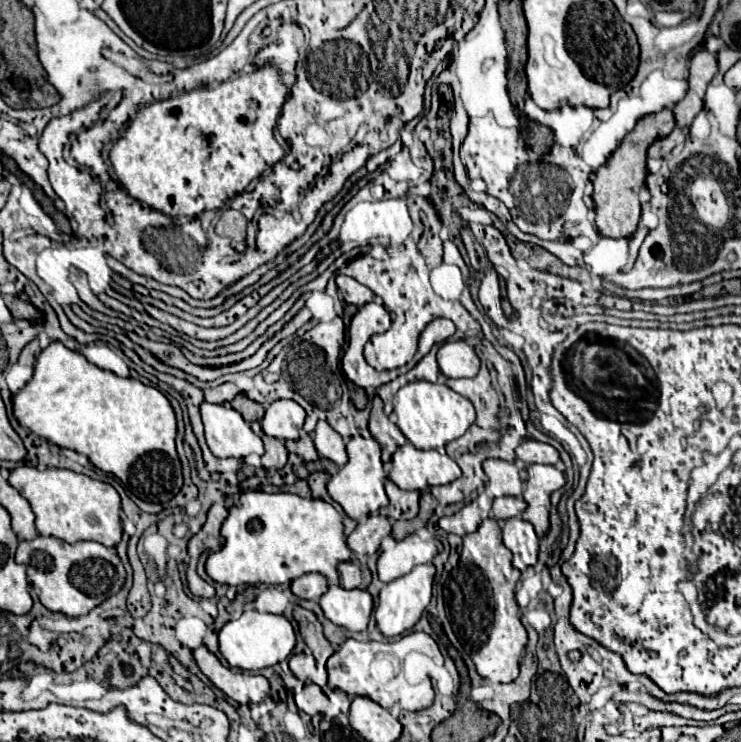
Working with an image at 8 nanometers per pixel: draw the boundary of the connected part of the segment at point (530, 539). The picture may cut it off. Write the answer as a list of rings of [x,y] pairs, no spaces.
[[[508,519],[504,525],[504,545],[514,553],[512,565],[520,571],[536,563],[539,551],[539,538],[534,533],[534,527],[520,519]]]

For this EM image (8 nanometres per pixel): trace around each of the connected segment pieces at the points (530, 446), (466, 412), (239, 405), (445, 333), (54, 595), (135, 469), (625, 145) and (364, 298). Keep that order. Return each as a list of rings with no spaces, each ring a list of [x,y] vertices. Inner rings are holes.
[[[524,439],[518,447],[516,447],[516,457],[522,459],[524,463],[548,463],[554,465],[556,461],[560,461],[560,453],[548,445],[548,443],[540,443],[536,439]]]
[[[414,381],[404,385],[394,395],[394,413],[398,415],[398,427],[416,449],[436,449],[444,453],[446,443],[462,437],[474,423],[474,407],[466,397],[460,397],[448,385]]]
[[[236,395],[230,405],[232,405],[248,423],[252,423],[252,421],[262,421],[262,417],[264,417],[264,407],[262,407],[260,403],[256,403],[256,401],[248,399],[246,395]]]
[[[436,319],[436,321],[428,323],[426,329],[422,331],[422,355],[426,355],[432,349],[432,345],[444,343],[454,331],[456,331],[456,327],[449,319]]]
[[[36,535],[30,541],[20,541],[16,561],[26,565],[28,581],[38,593],[40,603],[50,611],[60,611],[68,617],[90,613],[110,595],[118,593],[124,585],[126,571],[114,549],[96,541],[66,543],[58,537]]]
[[[52,341],[40,351],[32,379],[12,395],[14,417],[50,443],[84,453],[92,465],[116,475],[144,501],[170,501],[182,487],[176,455],[176,417],[170,401],[156,387],[124,379],[90,363],[82,353]]]
[[[670,109],[642,117],[636,123],[636,127],[622,139],[618,149],[608,157],[608,161],[596,171],[596,181],[592,181],[592,185],[594,185],[592,199],[596,203],[596,207],[594,207],[596,227],[604,237],[622,239],[622,237],[630,237],[636,231],[640,209],[642,209],[640,201],[638,201],[638,193],[640,193],[640,187],[644,185],[644,179],[648,173],[646,171],[646,151],[656,139],[670,135],[674,125],[676,125],[676,119]]]
[[[338,275],[336,277],[336,285],[342,291],[346,303],[362,307],[362,305],[366,305],[366,303],[370,303],[374,299],[374,293],[368,287],[364,287],[362,283],[358,283],[356,279],[352,279],[352,277]]]

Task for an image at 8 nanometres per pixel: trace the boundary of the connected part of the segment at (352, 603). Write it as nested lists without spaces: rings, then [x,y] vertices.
[[[328,585],[328,591],[320,597],[320,607],[326,615],[326,619],[330,619],[334,625],[340,625],[340,627],[346,627],[348,631],[364,631],[368,627],[368,619],[370,619],[370,613],[372,613],[372,595],[368,591],[362,591],[362,589],[344,589],[340,585]]]

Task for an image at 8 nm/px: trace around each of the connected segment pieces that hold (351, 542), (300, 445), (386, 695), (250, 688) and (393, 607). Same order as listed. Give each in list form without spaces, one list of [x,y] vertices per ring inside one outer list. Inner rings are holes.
[[[372,515],[348,535],[348,547],[358,555],[374,555],[386,535],[390,535],[390,521],[382,515]]]
[[[302,437],[298,441],[286,441],[284,445],[286,445],[286,449],[290,453],[298,455],[304,461],[316,461],[318,459],[318,451],[316,451],[316,447],[314,447],[314,443],[312,443],[310,437]]]
[[[412,633],[404,635],[398,641],[384,643],[346,639],[326,663],[328,685],[332,689],[342,689],[344,693],[348,693],[350,699],[358,695],[368,697],[384,709],[392,709],[394,705],[398,705],[404,711],[420,711],[434,703],[434,689],[430,678],[420,677],[420,665],[428,661],[438,661],[438,665],[441,661],[441,665],[444,664],[444,657],[436,641],[428,633]]]
[[[206,645],[194,649],[194,659],[200,671],[230,699],[238,703],[262,703],[270,693],[270,683],[262,675],[240,673],[224,667]]]
[[[416,565],[416,569],[412,569],[412,573],[386,583],[380,591],[380,599],[378,599],[378,609],[376,609],[376,623],[378,629],[382,631],[384,637],[396,637],[408,629],[412,629],[418,621],[422,611],[426,609],[426,605],[430,603],[432,597],[432,579],[434,579],[434,565]]]

